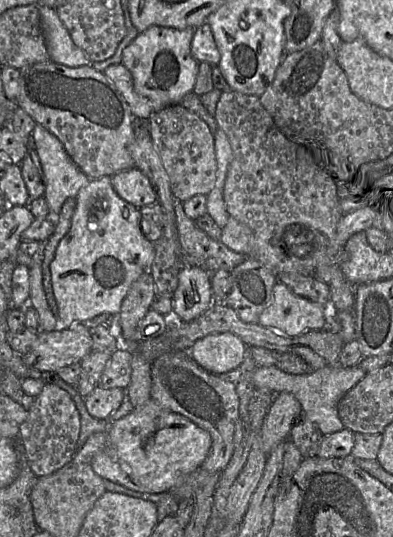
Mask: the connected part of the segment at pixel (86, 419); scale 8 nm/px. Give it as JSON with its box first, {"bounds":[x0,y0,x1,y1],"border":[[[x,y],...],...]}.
{"bounds":[45,374,109,450],"border":[[[56,374],[45,375],[46,382],[52,381],[57,384],[61,389],[65,390],[73,402],[80,415],[80,434],[77,441],[77,450],[86,442],[86,440],[94,433],[107,432],[109,423],[106,420],[93,418],[87,411],[84,398],[78,393],[75,387],[67,384],[60,379]]]}

